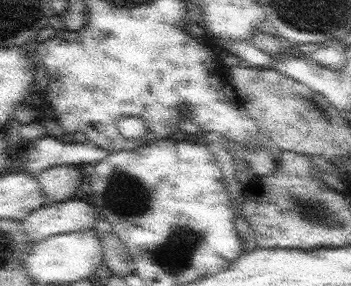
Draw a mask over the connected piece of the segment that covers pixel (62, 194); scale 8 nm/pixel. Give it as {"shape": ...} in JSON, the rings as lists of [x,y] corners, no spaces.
{"shape":[[[69,164],[45,168],[39,176],[41,190],[45,192],[45,203],[63,202],[66,199],[73,199],[75,192],[80,188],[83,179],[86,178],[83,170],[73,168]]]}

